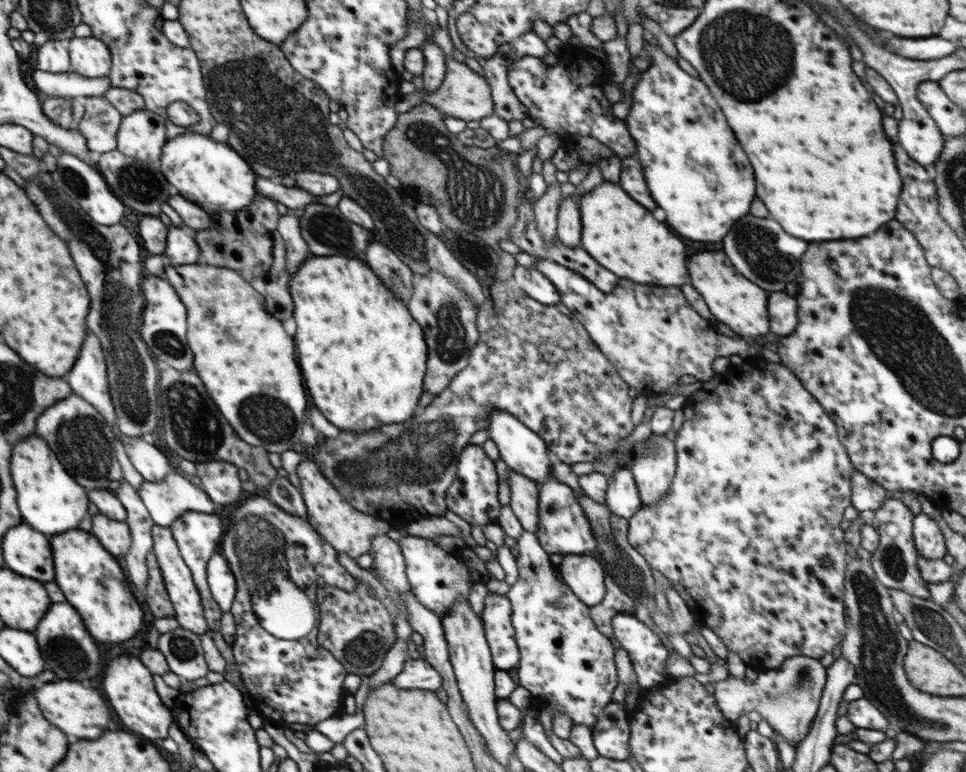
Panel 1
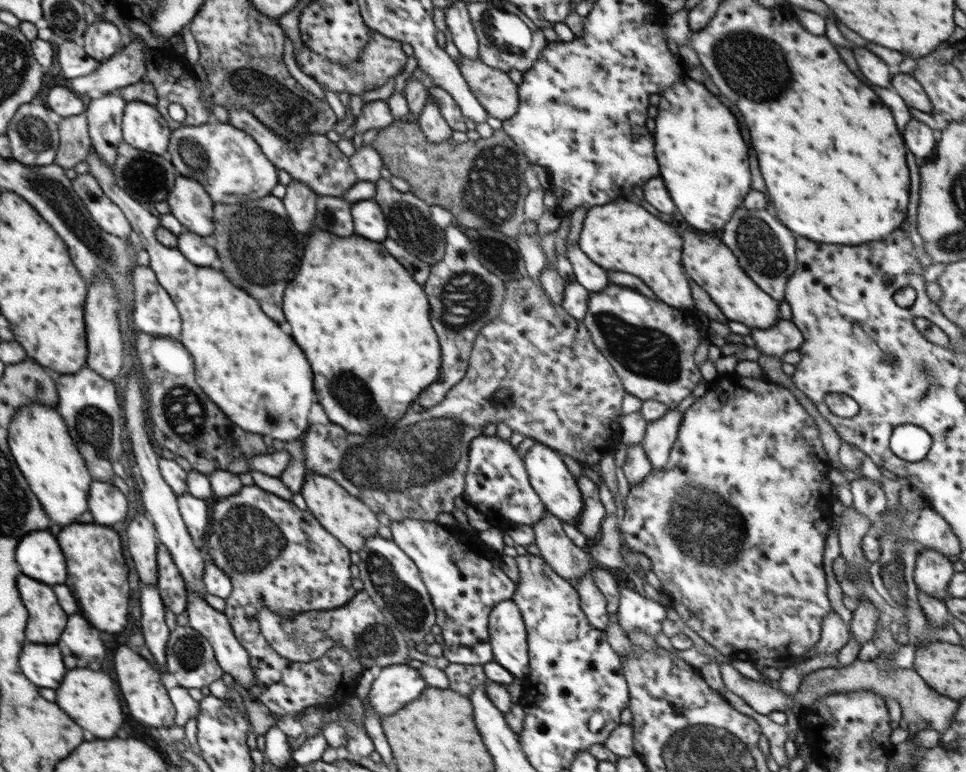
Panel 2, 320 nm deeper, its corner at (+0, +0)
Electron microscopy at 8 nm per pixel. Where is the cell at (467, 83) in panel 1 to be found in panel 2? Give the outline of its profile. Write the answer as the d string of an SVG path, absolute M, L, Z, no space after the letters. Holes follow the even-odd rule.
M462 56L460 63L456 64L489 116L505 121L517 113L518 86L507 72L488 66L479 58L472 60Z

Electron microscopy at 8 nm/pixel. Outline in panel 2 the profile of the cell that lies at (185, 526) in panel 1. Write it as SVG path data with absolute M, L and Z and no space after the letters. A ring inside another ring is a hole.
M185 493L177 497L179 511L190 536L195 540L194 544L198 548L202 546L202 538L208 532L209 522L208 506L206 502Z

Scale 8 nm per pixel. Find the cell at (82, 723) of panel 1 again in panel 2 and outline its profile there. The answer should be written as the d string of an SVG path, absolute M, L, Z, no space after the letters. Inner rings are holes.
M74 668L68 672L68 678L64 678L64 686L56 690L58 700L55 701L70 718L76 718L84 730L92 732L98 738L114 738L118 728L122 728L124 712L122 702L116 692L116 686L112 678L104 672L94 672L90 668Z

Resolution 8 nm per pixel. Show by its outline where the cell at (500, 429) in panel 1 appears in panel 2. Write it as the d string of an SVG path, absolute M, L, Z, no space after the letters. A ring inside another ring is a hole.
M536 441L535 445L532 446L524 457L524 462L530 484L541 498L547 512L552 513L563 522L577 524L580 513L585 507L582 493L579 489L577 478L570 473L568 467L566 467L566 464L558 455L558 451L554 451L544 443Z

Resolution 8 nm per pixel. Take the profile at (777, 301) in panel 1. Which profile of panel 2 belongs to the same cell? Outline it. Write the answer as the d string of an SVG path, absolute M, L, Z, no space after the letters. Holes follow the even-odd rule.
M780 319L776 325L762 329L751 329L751 337L761 354L779 356L790 350L799 350L805 341L801 330L787 319Z

